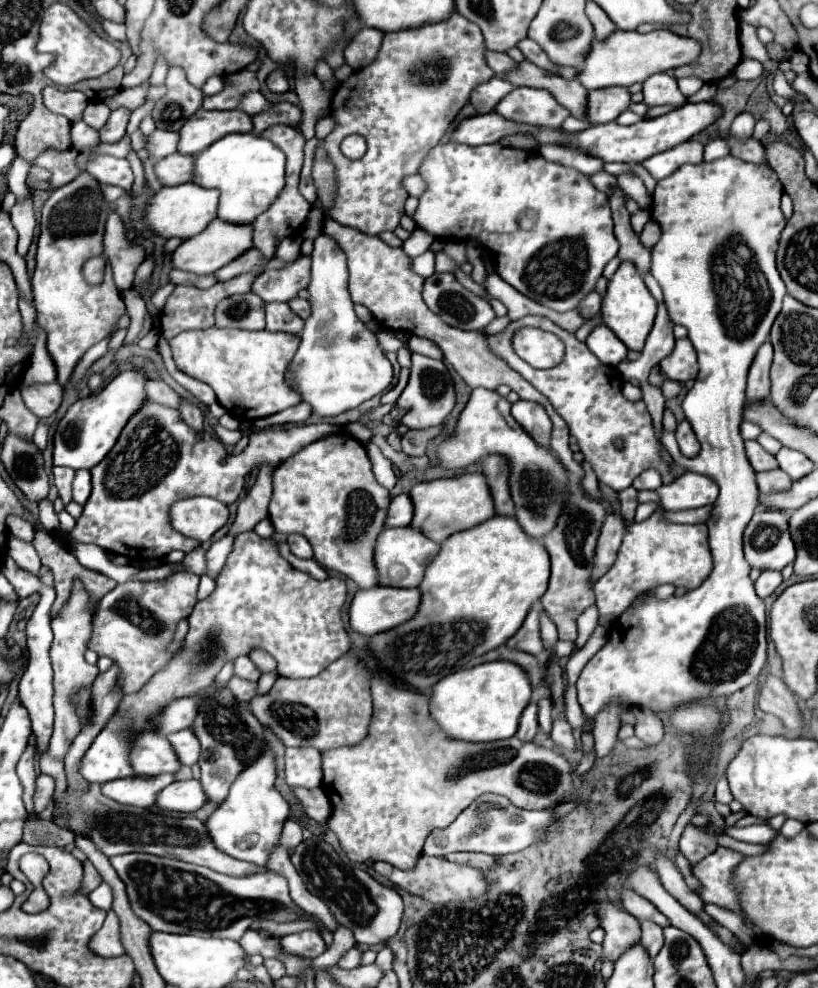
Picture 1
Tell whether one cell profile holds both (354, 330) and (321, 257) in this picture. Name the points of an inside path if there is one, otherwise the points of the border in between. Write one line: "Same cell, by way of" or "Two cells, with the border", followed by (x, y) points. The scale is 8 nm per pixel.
Same cell, by way of (338, 294)

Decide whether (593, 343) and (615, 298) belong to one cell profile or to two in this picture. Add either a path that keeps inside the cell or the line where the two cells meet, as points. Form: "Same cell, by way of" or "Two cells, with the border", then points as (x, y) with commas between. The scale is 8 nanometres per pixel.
Two cells, with the border (603, 323), (616, 334), (629, 351)

